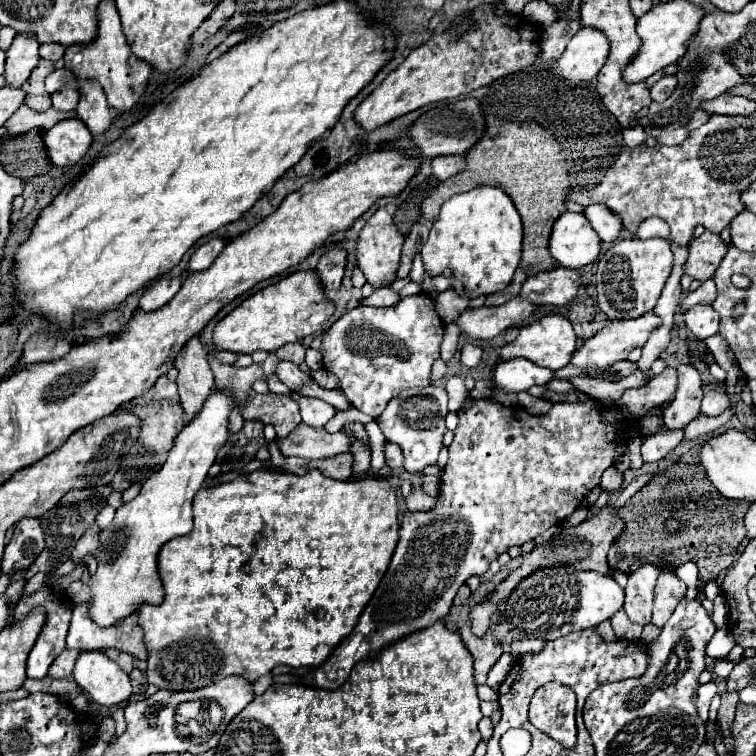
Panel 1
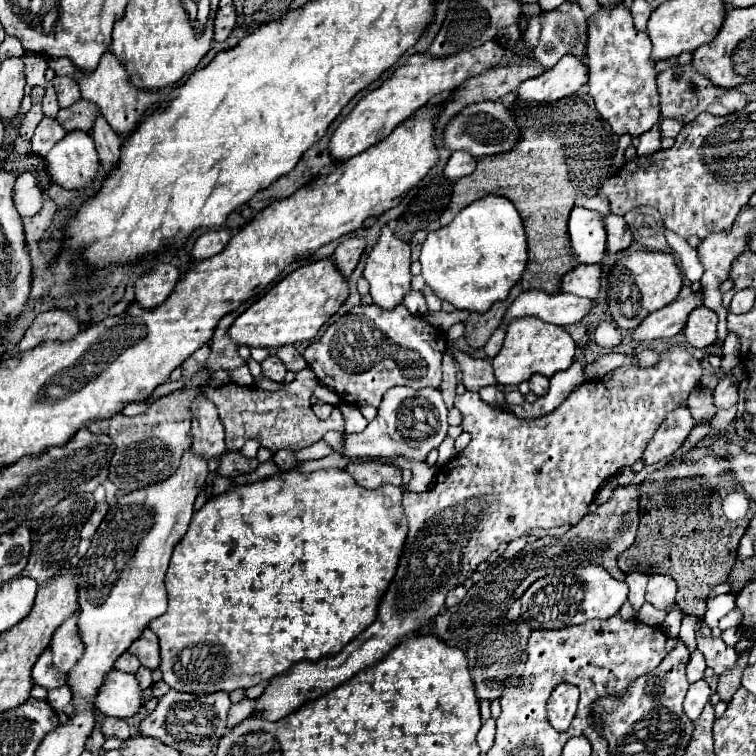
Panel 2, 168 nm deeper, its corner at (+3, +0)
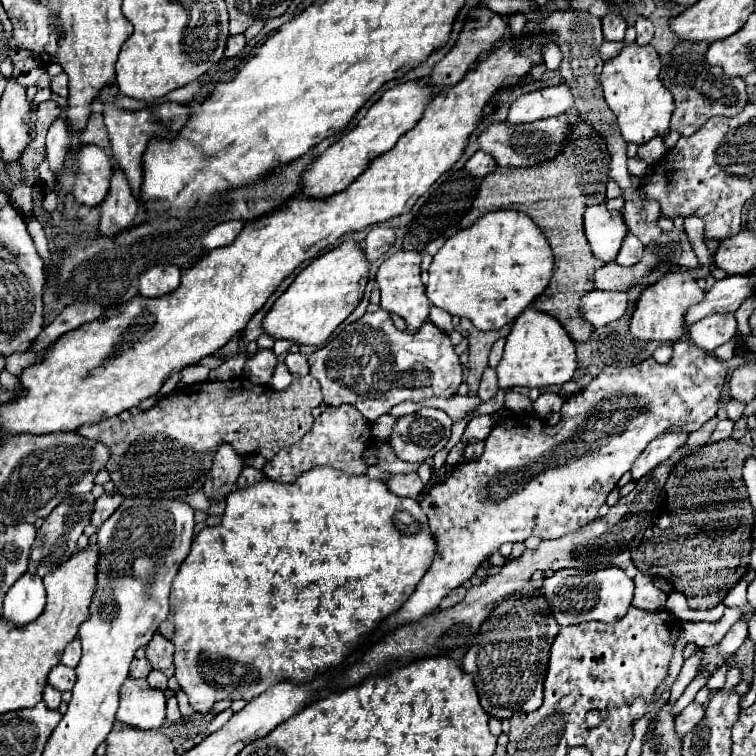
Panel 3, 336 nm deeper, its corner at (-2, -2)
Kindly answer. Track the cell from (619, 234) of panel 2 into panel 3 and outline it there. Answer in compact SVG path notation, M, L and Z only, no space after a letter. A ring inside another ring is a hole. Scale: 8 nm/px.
M627 232L615 262L623 264L623 266L633 266L633 264L637 264L641 260L641 256L643 256L643 244L639 242L639 238L633 232Z

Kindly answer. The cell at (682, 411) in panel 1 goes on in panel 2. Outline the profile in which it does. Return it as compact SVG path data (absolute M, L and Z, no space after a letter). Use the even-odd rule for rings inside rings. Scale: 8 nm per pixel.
M676 408L674 412L668 412L652 440L648 442L642 462L644 464L656 464L668 456L672 456L688 438L688 434L694 428L694 418L690 416L688 408Z

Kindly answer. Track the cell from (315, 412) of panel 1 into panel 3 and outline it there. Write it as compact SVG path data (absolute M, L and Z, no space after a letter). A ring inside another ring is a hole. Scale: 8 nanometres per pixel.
M349 404L343 406L327 406L321 416L315 418L311 432L305 436L307 444L293 444L275 454L275 458L267 460L263 472L267 478L275 478L281 482L293 482L299 472L307 472L311 466L333 466L337 470L349 474L365 474L367 466L361 460L363 448L371 440L371 424Z

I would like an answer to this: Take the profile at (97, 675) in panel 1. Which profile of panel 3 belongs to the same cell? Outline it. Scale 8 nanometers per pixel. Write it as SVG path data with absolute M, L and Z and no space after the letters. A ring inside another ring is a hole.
M127 678L119 692L119 710L117 720L141 728L141 730L153 730L159 728L165 722L165 694L161 690L155 690L147 684L147 680L135 680Z

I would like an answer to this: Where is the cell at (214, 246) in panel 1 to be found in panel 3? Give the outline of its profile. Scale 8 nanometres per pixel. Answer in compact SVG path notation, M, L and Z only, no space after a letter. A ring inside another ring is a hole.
M231 220L231 222L223 222L223 224L217 224L205 238L203 238L203 248L209 252L213 248L221 248L221 246L227 246L231 244L239 232L243 228L243 222L241 220Z

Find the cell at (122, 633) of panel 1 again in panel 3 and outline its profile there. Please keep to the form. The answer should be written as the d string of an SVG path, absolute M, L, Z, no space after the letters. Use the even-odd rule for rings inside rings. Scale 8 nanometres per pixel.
M159 632L151 638L151 642L147 644L147 660L155 670L161 670L167 678L173 676L173 644L169 640L165 640Z

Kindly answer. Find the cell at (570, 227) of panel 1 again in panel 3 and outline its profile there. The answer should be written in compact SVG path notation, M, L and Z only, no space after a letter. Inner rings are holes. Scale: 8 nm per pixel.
M603 204L589 206L585 210L585 236L597 260L613 262L625 232L627 228L623 224L621 212L609 212Z

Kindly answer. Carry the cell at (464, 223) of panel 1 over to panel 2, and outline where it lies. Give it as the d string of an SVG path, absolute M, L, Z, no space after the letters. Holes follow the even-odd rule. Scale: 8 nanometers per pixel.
M502 196L480 198L470 206L466 206L464 210L460 210L446 228L428 234L426 242L422 244L420 264L422 264L422 276L426 284L440 300L450 302L458 310L468 310L468 312L490 310L494 302L508 298L512 286L516 286L526 272L528 244L526 244L522 218L514 208L514 204Z

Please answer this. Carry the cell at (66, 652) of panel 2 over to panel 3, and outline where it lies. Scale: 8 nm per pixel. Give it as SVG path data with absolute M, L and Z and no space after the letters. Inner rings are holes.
M75 638L73 642L67 644L67 648L65 648L63 656L61 656L61 664L69 666L69 668L75 668L77 662L79 662L79 658L81 658L81 644L79 644L79 640Z

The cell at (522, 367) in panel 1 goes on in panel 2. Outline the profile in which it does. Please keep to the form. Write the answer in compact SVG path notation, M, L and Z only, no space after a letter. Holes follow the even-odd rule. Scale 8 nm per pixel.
M534 374L530 380L528 380L528 384L530 384L530 390L540 398L540 396L544 396L546 392L548 392L548 378L544 378L542 374Z

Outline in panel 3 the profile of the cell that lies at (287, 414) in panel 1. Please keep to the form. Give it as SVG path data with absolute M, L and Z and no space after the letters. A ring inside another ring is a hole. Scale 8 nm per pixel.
M309 374L303 378L295 378L293 386L287 390L273 390L271 386L251 384L245 376L231 378L225 382L199 382L193 388L175 392L171 396L161 398L153 408L145 410L139 416L123 422L119 416L105 418L97 424L81 426L79 434L91 440L99 440L111 450L111 458L107 462L107 470L111 474L113 484L119 494L125 498L175 498L189 492L195 492L203 486L205 468L209 468L209 460L213 458L213 448L221 442L229 442L237 454L261 454L271 460L281 448L299 442L305 432L313 426L311 410L323 402L319 382Z

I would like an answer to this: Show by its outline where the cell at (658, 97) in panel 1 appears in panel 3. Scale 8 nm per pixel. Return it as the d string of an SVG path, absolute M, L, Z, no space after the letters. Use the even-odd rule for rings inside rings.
M685 54L663 62L661 80L673 94L675 112L671 116L671 130L681 136L695 134L713 116L737 116L747 106L747 90L743 78L729 78L717 66L709 66L699 54Z

